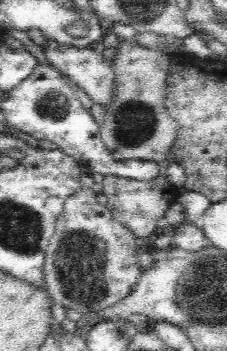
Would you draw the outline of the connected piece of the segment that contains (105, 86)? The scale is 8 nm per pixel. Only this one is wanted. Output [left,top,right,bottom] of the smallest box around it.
[46,39,114,104]

